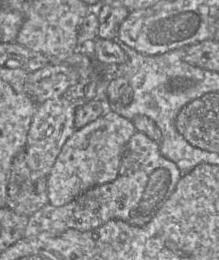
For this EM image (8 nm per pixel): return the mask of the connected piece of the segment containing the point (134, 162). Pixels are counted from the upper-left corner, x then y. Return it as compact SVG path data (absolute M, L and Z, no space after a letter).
M136 131L124 147L116 179L90 188L63 206L46 204L29 216L23 239L56 236L67 230L91 231L111 220L142 227L151 221L175 190L181 174L177 165L162 156L160 144Z

